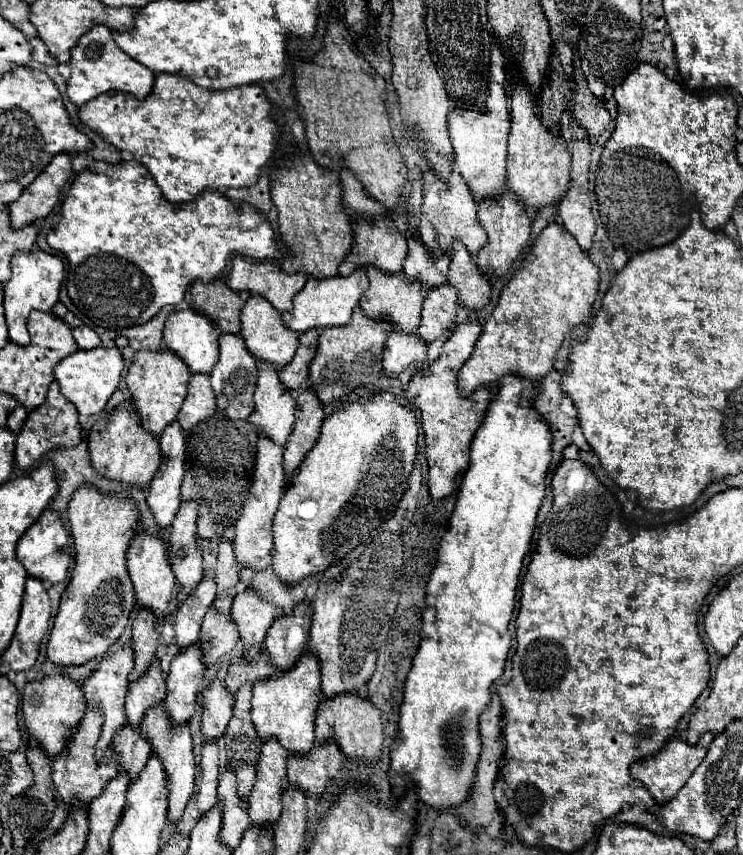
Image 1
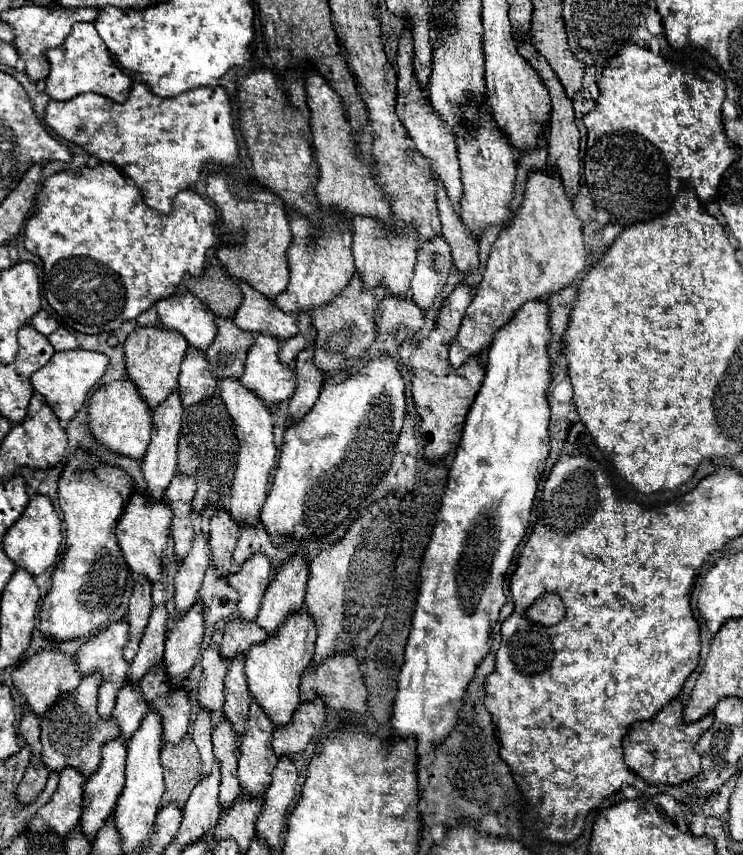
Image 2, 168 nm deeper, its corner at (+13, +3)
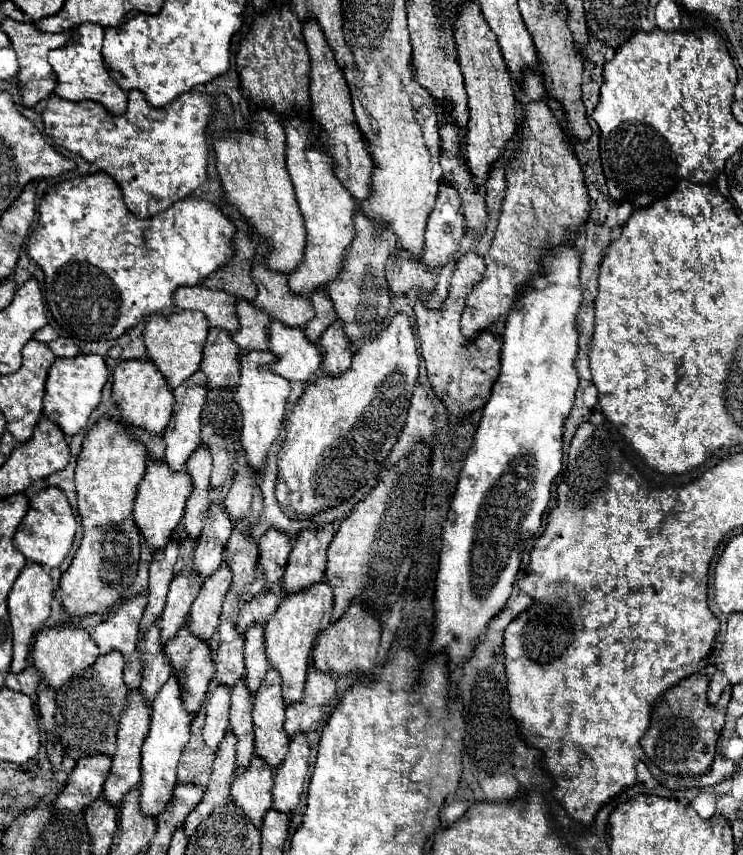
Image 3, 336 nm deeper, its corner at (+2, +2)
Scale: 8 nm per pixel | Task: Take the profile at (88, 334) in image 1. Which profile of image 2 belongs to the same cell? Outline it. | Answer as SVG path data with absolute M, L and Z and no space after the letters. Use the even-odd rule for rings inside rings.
M59 326L59 328L57 328L57 332L53 332L53 334L49 336L49 342L51 342L51 346L53 346L57 352L79 348L79 344L77 344L75 336L73 336L65 326Z

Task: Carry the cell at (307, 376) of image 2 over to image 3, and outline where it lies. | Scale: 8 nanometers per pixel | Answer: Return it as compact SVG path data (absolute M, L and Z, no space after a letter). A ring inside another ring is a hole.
M338 321L328 327L324 337L320 337L320 347L324 347L324 351L322 351L322 371L330 377L340 377L340 373L344 373L350 367L352 351L350 351L350 341L344 337L342 325Z

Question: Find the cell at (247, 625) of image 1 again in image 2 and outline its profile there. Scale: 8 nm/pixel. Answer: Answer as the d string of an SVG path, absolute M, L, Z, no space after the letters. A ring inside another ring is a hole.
M253 554L241 570L233 576L229 576L229 584L239 592L239 614L245 620L255 620L259 612L259 604L263 598L263 592L269 584L271 576L271 562L265 554Z

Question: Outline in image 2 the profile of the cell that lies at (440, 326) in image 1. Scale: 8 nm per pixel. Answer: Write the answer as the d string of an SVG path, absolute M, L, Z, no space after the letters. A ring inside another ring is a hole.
M441 234L419 244L411 292L421 310L427 310L437 300L447 282L451 266L453 258L449 256L449 244L445 244Z

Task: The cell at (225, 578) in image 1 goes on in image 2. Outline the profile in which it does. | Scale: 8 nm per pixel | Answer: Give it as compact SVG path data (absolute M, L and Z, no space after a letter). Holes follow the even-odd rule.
M223 508L211 518L211 560L215 562L221 574L229 574L233 564L233 550L237 546L237 538L241 534L241 526L233 524L229 510Z

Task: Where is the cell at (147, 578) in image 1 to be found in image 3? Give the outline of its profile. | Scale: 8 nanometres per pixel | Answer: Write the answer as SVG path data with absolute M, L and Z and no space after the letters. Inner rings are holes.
M152 459L148 461L146 475L144 475L142 483L138 485L138 495L136 495L136 503L134 503L134 521L138 525L142 541L146 543L146 547L152 553L156 553L168 545L172 531L182 521L186 499L188 499L190 491L192 491L192 483L190 483L190 477L186 471L168 473L168 469L164 469L164 461L152 461Z

